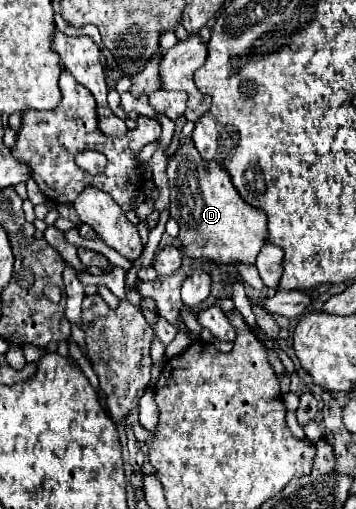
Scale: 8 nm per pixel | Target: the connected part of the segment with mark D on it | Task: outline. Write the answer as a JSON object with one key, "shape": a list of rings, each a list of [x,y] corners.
{"shape":[[[181,145],[167,165],[171,187],[171,217],[179,223],[179,239],[189,257],[211,259],[217,265],[255,265],[257,253],[267,241],[267,215],[245,201],[235,191],[229,175],[219,163],[203,165],[193,145]]]}

